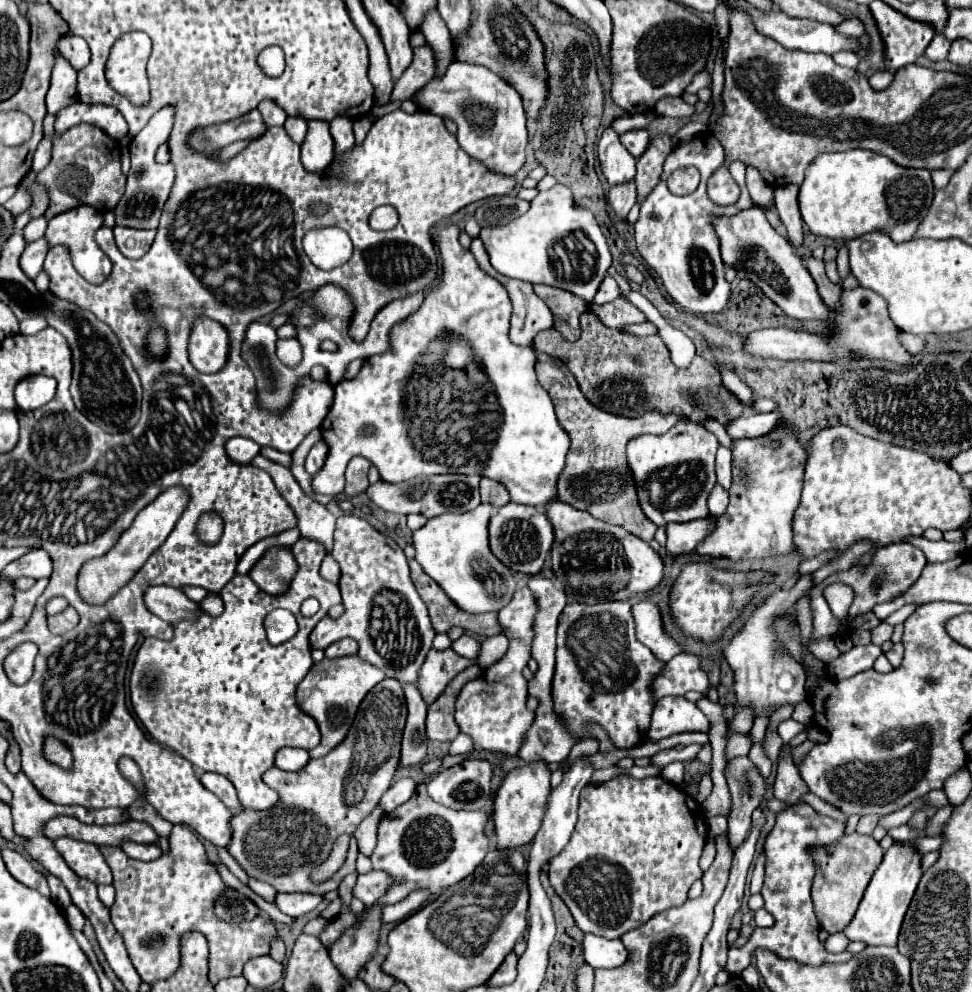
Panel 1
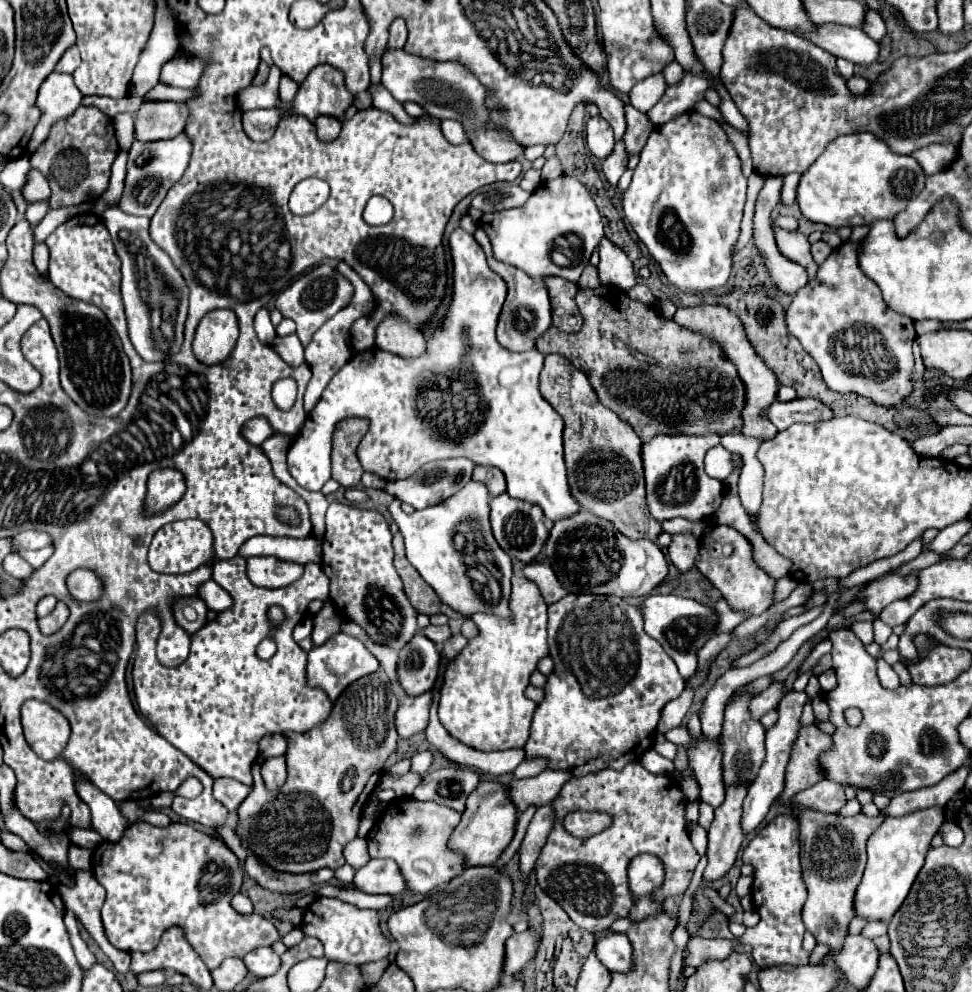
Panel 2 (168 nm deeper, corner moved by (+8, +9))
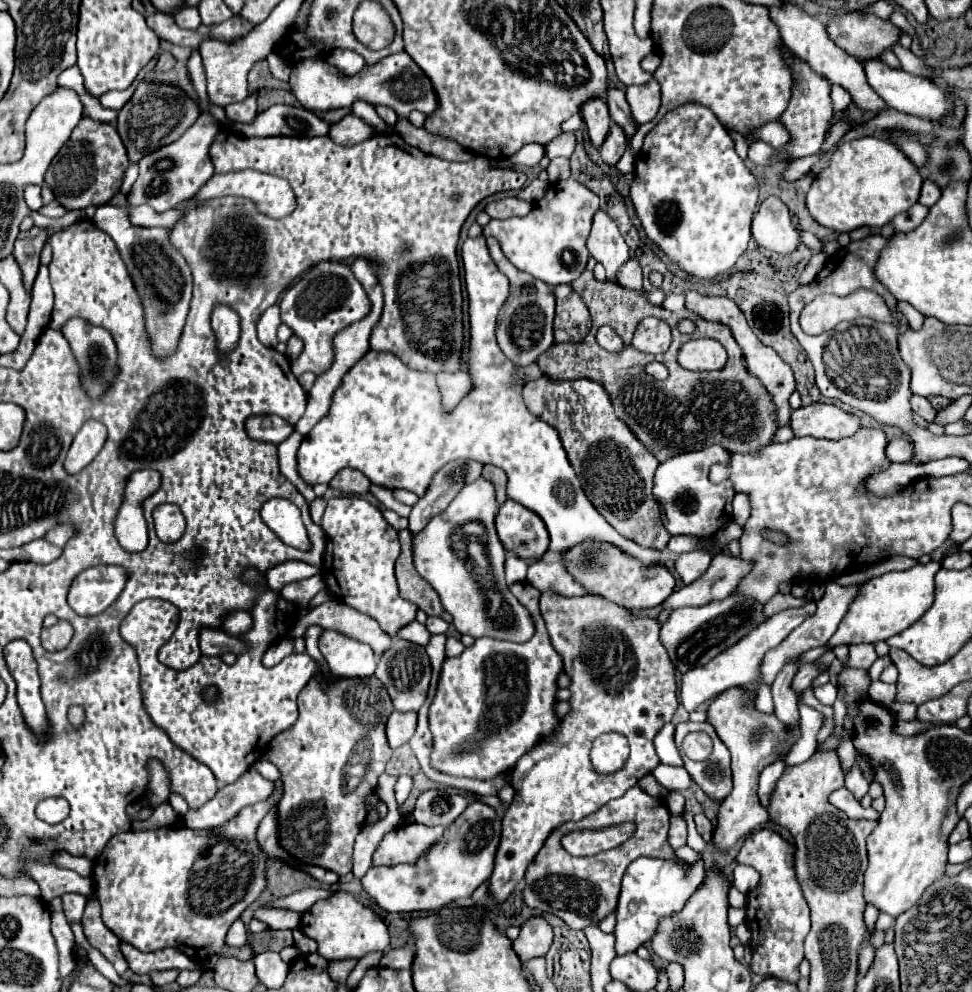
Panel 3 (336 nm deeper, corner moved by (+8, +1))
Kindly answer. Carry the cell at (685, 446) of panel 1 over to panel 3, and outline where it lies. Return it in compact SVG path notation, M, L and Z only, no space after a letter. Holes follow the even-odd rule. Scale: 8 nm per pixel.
M709 446L659 464L655 472L653 494L661 504L661 520L669 534L713 536L723 524L727 524L727 520L731 520L731 500L735 496L735 488L731 480L723 480L721 484L713 484L709 480L709 468L715 462L729 462L729 452L721 446Z

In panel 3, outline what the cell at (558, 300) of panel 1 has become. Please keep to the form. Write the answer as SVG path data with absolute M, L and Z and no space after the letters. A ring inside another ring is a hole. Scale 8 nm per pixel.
M569 284L557 286L555 298L555 342L581 342L591 328L591 316L585 302Z

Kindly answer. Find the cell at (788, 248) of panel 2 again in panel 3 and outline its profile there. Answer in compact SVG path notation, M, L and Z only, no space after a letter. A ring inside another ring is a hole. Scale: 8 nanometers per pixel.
M769 196L759 206L753 218L753 238L759 246L779 254L789 254L799 244L799 234L791 224L789 208L777 198Z

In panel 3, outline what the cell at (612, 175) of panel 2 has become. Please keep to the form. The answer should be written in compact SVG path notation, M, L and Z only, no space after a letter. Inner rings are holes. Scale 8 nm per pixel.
M611 124L609 128L609 136L605 138L605 144L601 144L601 158L605 164L615 166L617 160L621 158L621 154L625 152L625 130L619 124Z

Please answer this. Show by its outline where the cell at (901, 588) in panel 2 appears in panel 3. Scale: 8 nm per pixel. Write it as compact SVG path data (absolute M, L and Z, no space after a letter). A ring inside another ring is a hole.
M929 562L929 564L915 564L913 568L905 572L887 572L883 576L871 578L861 586L859 596L855 602L849 606L845 618L841 620L837 632L831 636L829 646L837 644L861 644L861 642L879 642L887 640L901 630L909 628L915 620L919 620L925 610L931 608L933 604L933 594L935 594L935 574L941 570L939 562Z

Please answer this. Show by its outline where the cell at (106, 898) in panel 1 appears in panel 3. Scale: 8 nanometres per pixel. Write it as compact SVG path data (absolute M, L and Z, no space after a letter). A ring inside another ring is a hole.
M99 900L87 902L81 922L83 922L83 930L85 930L89 944L93 948L97 948L113 964L117 974L123 974L127 970L127 962L119 950L119 938L113 932L109 932L109 928L105 928L105 924L101 920Z

